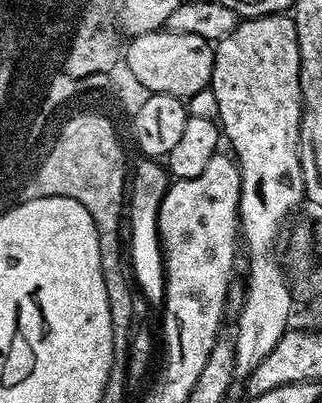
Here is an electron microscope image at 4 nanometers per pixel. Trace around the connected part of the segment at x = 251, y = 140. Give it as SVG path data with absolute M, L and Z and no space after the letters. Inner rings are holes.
M293 16L252 17L238 24L225 39L217 42L209 88L213 89L216 95L218 108L216 120L225 140L226 137L230 140L229 148L238 162L238 170L242 176L238 220L241 236L244 241L246 237L246 245L254 256L250 261L250 290L246 293L246 302L243 303L242 314L238 317L238 330L234 333L234 341L232 340L234 375L239 382L246 383L253 378L256 367L260 367L260 363L268 359L272 347L276 347L276 343L280 343L280 339L285 335L291 324L290 312L293 311L296 302L283 266L278 266L276 258L266 257L273 251L274 244L282 233L282 224L289 219L290 212L304 201L302 172L298 158L298 136L302 114L300 51L296 43Z

